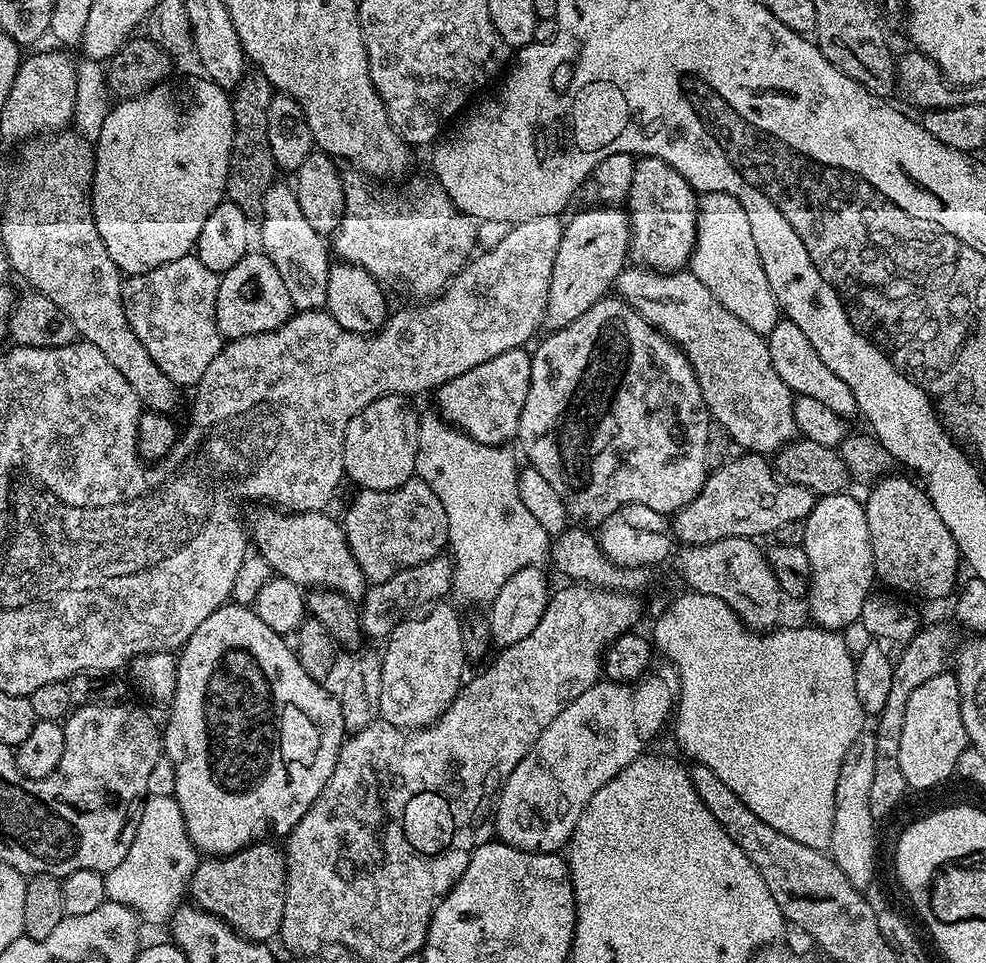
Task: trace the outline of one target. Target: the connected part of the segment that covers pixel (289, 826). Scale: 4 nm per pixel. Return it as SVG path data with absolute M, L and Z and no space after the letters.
M229 602L223 604L190 638L184 647L179 649L176 661L176 693L170 705L172 713L168 716L168 725L165 723L162 728L162 752L172 763L172 788L171 795L176 797L178 806L182 810L182 818L186 822L186 830L190 834L190 842L196 848L197 853L205 857L229 856L238 850L248 848L251 844L263 841L264 836L271 830L274 835L280 838L287 837L289 832L298 826L298 822L310 810L314 798L326 786L330 774L334 774L334 766L338 762L338 754L341 746L344 745L346 733L342 722L342 710L338 702L329 694L327 687L321 681L310 678L306 670L302 670L302 662L291 652L283 642L281 633L270 630L262 618L252 611L251 607Z

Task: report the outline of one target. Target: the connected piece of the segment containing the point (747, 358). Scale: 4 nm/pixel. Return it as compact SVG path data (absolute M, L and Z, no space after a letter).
M628 266L620 273L620 277L616 279L614 285L615 295L631 306L634 310L638 310L638 314L642 314L642 318L646 318L646 322L650 322L656 328L659 328L672 343L684 351L684 356L690 362L690 366L696 375L698 386L702 390L702 398L708 407L708 415L713 421L716 420L722 427L728 431L728 436L734 443L740 447L740 450L747 450L752 454L774 454L784 444L788 444L797 435L797 427L795 424L795 416L792 413L794 393L788 389L786 382L782 382L782 378L778 378L778 370L774 370L774 366L768 357L767 339L758 334L754 334L754 330L750 330L750 326L746 326L746 322L742 322L738 318L734 318L734 314L730 314L730 310L726 310L716 301L714 294L710 294L710 290L706 290L706 286L702 286L702 282L698 282L698 278L690 270L681 270L679 272L656 272L653 268L645 268L643 266Z

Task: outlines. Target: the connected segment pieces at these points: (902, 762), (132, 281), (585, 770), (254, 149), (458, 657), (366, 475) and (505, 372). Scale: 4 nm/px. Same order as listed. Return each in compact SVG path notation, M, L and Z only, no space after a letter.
M946 670L934 678L929 678L910 694L910 702L906 702L906 714L902 722L902 746L898 746L898 766L902 770L902 778L906 778L909 789L932 788L940 784L949 775L955 773L958 758L969 747L966 726L962 726L962 706L958 694L958 682L951 671Z
M195 254L182 258L174 258L174 262L166 262L141 276L128 276L124 280L124 309L126 318L138 334L138 342L146 346L146 354L154 358L158 370L166 374L174 383L181 386L199 384L202 374L206 374L206 366L218 358L222 347L222 337L216 325L216 303L218 302L218 286L220 276L210 266L206 266Z
M665 666L665 668L658 669L657 672L649 671L643 679L636 683L598 682L594 686L590 686L590 690L586 690L586 694L578 694L578 698L574 698L574 702L570 702L566 706L566 710L562 710L562 714L558 714L558 718L554 718L554 722L550 722L550 726L546 726L546 730L542 730L538 742L534 742L534 746L526 754L526 758L522 758L522 762L518 762L518 766L514 766L510 778L506 778L506 782L500 785L499 793L494 801L494 832L499 843L509 844L523 852L559 853L572 839L574 830L578 826L578 818L582 818L582 810L586 810L590 798L594 798L594 794L598 794L598 790L602 790L602 786L606 786L606 782L610 782L610 778L614 778L614 774L618 774L623 768L630 766L630 762L645 755L647 748L644 747L663 730L667 720L669 723L674 712L674 701L677 699L679 691L680 677L676 675L676 669Z
M259 70L245 71L231 93L234 110L234 138L228 167L227 199L238 206L248 217L259 213L266 190L274 182L272 172L277 171L274 158L270 154L270 134L266 130L266 110L270 110L270 98L274 95L272 83Z
M440 602L429 607L423 614L416 614L411 618L401 620L404 621L400 625L397 623L387 633L388 645L382 648L382 659L380 661L380 669L382 670L380 719L386 721L390 726L398 726L409 730L427 728L429 724L433 724L446 711L450 702L454 702L454 698L460 693L462 681L465 679L464 667L466 667L466 661L464 647L462 646L462 630L460 629L462 616L459 616L448 605L448 602Z
M402 395L383 396L370 402L370 406L350 418L344 439L344 475L349 481L352 479L357 484L357 489L394 490L402 486L402 482L413 479L416 471L415 456L418 450L420 416L412 409L412 403L409 397Z
M515 348L435 389L436 404L452 427L460 429L478 443L504 446L518 430L522 406L526 400L532 373L532 358L524 348Z

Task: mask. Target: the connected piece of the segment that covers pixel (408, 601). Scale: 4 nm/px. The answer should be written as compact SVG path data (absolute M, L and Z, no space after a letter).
M441 554L418 566L410 566L406 570L394 574L394 578L390 578L384 584L369 587L358 604L360 627L363 628L365 637L372 638L379 632L384 634L389 631L390 625L393 623L392 608L396 612L404 612L400 614L412 614L443 601L451 593L453 571L454 561L451 555Z

